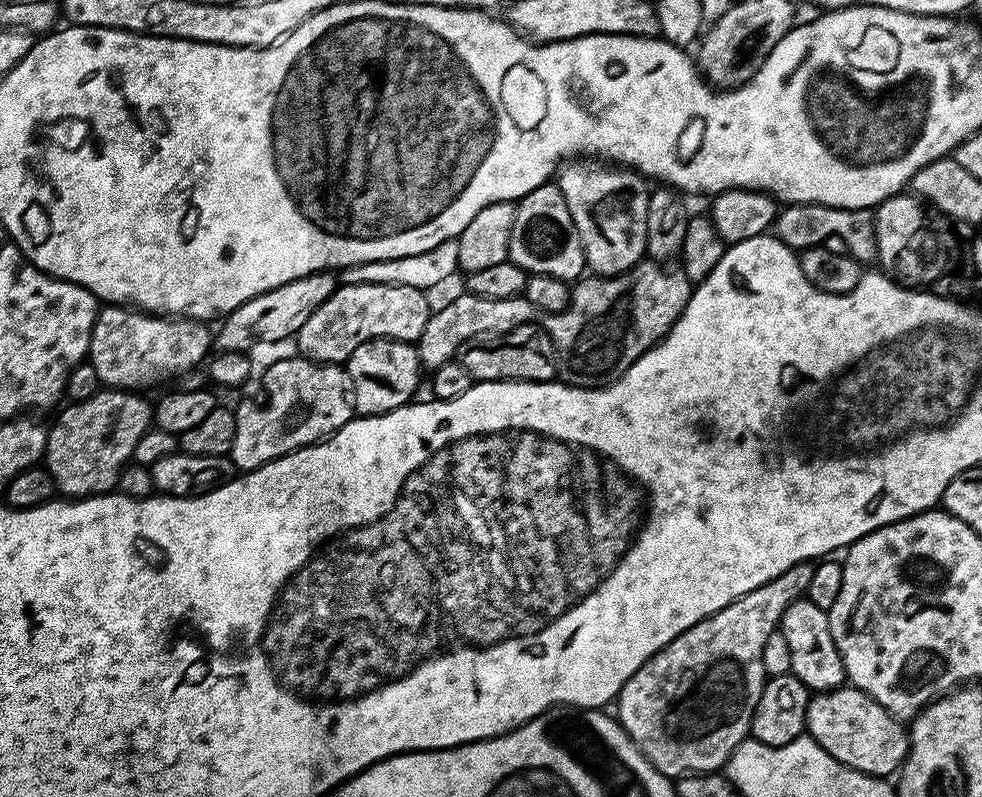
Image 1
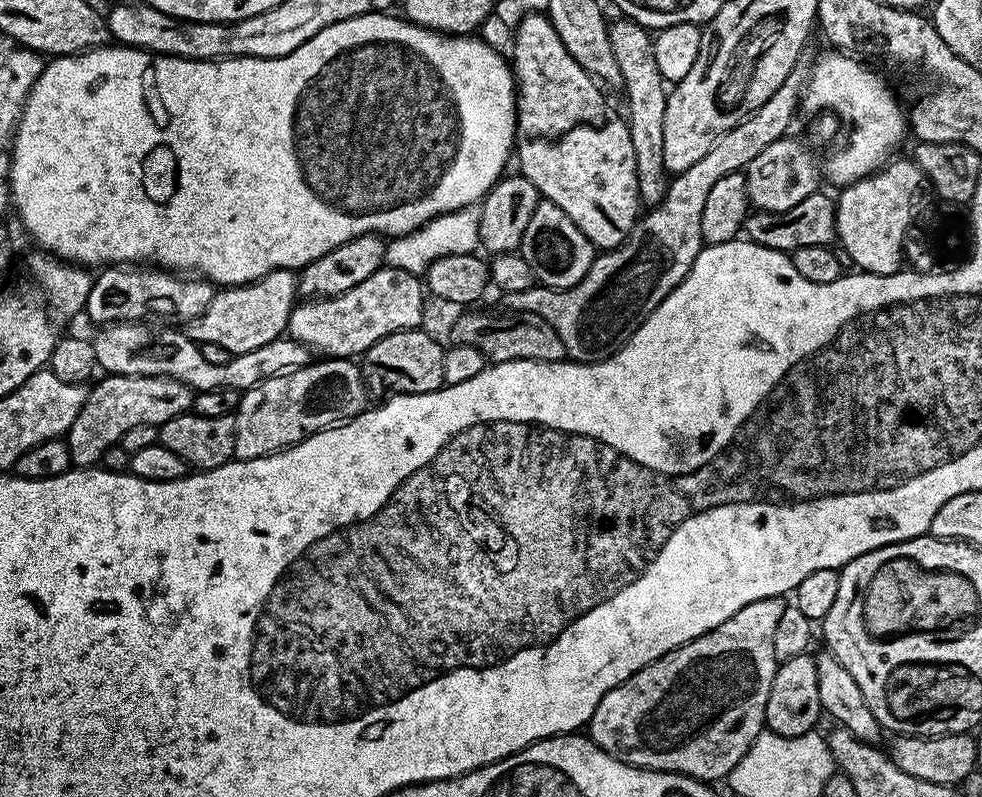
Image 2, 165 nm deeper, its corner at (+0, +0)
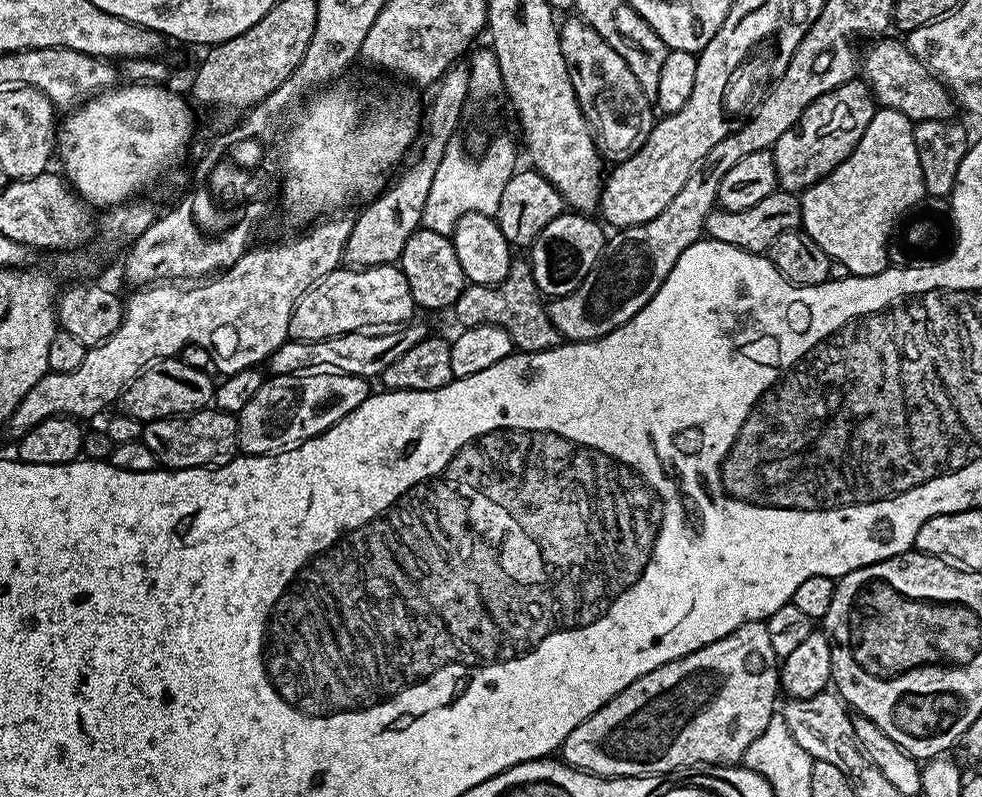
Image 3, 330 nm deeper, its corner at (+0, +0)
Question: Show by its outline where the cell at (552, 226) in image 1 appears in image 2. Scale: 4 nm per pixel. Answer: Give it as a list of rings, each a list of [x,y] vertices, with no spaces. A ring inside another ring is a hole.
[[[541,199],[534,214],[530,214],[530,223],[526,225],[526,234],[522,234],[518,255],[530,266],[533,277],[543,287],[573,288],[590,270],[598,252],[586,234],[570,222],[566,210],[554,206],[554,202]]]

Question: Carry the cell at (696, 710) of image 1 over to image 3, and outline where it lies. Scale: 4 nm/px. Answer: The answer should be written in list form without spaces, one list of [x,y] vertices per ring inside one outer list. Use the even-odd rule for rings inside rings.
[[[762,620],[746,622],[742,626],[738,626],[738,630],[726,634],[726,638],[718,638],[718,642],[710,642],[710,646],[702,646],[674,662],[666,662],[662,666],[658,666],[658,670],[650,670],[650,674],[642,674],[642,678],[630,682],[630,686],[626,686],[626,690],[622,690],[614,698],[610,698],[610,702],[606,702],[606,706],[602,706],[597,712],[590,714],[590,718],[586,718],[586,722],[582,722],[578,726],[574,726],[574,730],[570,730],[570,734],[562,745],[562,759],[577,772],[589,772],[603,777],[659,776],[677,770],[688,770],[693,766],[732,766],[743,761],[746,746],[750,746],[750,742],[754,742],[754,738],[758,738],[758,734],[762,734],[766,730],[770,718],[777,711],[776,692],[778,696],[780,691],[778,657],[770,647],[770,630],[767,623]]]

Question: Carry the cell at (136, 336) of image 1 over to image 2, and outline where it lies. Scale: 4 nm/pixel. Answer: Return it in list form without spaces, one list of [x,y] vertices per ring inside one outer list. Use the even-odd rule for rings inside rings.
[[[108,266],[101,272],[104,273],[93,279],[90,298],[84,307],[86,316],[96,326],[140,322],[148,318],[144,316],[169,316],[176,323],[173,325],[187,326],[206,314],[217,293],[207,278],[189,278],[155,266]]]

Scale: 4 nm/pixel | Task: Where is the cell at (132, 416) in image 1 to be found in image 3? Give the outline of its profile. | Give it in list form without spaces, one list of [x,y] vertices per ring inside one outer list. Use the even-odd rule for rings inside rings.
[[[178,358],[157,360],[149,364],[136,381],[124,390],[118,401],[123,415],[133,416],[142,421],[157,420],[167,416],[185,416],[187,412],[199,412],[214,400],[214,380],[202,368],[186,366]]]

